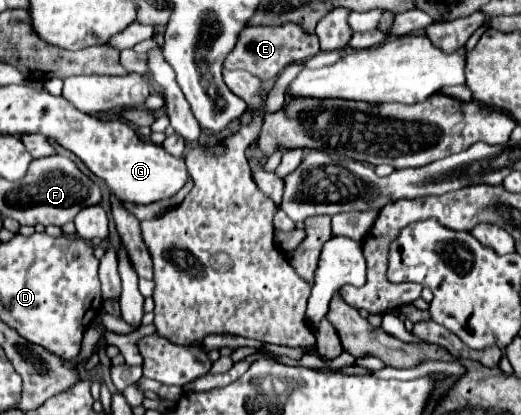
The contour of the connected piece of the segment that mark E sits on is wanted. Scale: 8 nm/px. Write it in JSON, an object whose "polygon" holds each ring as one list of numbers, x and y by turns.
{"polygon":[[286,22,280,26,248,26,240,34,240,40,232,54,228,54,224,68,226,70,248,70,250,74,258,76,260,80,274,80,278,74,296,62,304,62,320,52,320,44,316,34,308,34,302,30,300,24]]}

